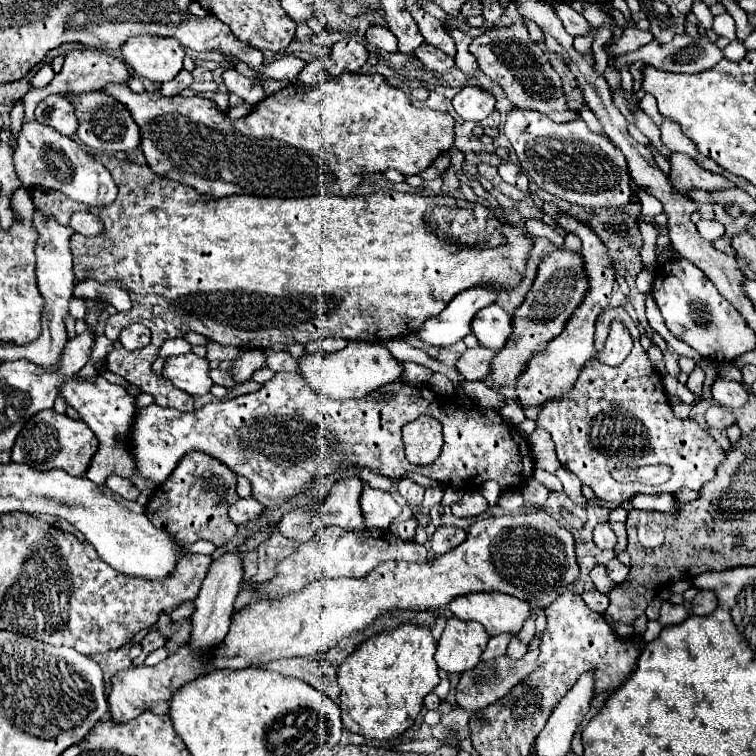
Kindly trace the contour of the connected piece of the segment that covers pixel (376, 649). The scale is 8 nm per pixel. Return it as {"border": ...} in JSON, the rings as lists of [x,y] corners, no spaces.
{"border":[[[403,624],[365,640],[337,670],[343,726],[373,740],[391,740],[411,728],[423,708],[423,698],[439,684],[433,654],[431,630],[415,624]]]}

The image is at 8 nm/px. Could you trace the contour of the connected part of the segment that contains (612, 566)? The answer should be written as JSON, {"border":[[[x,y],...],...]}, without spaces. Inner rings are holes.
{"border":[[[617,558],[609,560],[607,562],[607,574],[609,578],[615,582],[615,584],[621,584],[627,580],[627,574],[629,574],[629,568],[625,564],[621,564]]]}

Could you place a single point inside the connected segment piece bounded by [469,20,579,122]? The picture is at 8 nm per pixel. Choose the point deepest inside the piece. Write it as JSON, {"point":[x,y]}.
{"point":[508,56]}

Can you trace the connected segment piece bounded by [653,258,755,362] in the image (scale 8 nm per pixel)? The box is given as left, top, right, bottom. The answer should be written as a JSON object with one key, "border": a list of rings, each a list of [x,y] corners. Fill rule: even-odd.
{"border":[[[667,260],[659,274],[655,274],[653,298],[657,300],[667,328],[703,358],[713,362],[733,362],[737,356],[755,348],[755,334],[745,326],[743,318],[731,302],[727,302],[713,286],[713,282],[689,260]]]}

